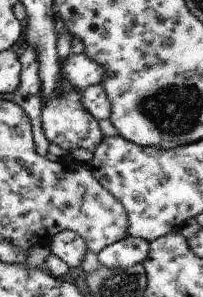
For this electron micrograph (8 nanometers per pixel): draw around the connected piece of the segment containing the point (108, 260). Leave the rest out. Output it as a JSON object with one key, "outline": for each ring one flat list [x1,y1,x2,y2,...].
{"outline":[[127,236,125,239,112,245,106,246,99,254,99,263,107,269,121,269,133,267,148,259,149,242,134,236]]}

